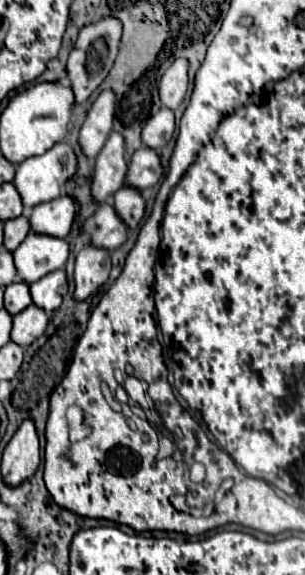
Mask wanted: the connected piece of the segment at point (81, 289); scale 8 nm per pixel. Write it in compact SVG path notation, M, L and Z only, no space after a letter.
M82 247L76 257L74 269L74 301L86 301L100 285L108 281L110 275L110 253L94 251L94 247Z

